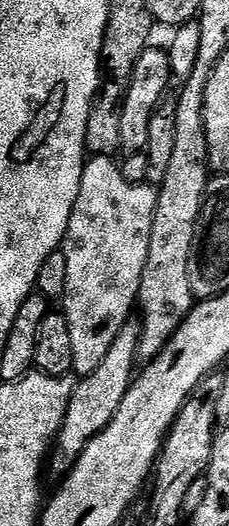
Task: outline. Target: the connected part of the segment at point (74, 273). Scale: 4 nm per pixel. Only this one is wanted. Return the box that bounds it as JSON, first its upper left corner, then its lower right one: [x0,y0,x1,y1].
[63,157,157,373]

